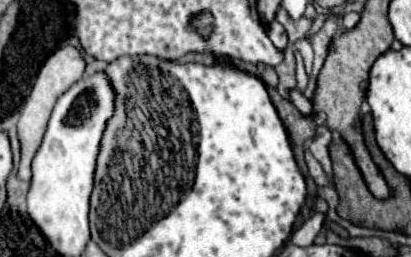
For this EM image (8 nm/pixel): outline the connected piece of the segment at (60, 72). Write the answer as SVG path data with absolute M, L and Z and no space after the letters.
M65 45L61 49L57 49L47 61L45 65L41 67L39 75L37 75L37 81L31 89L31 95L25 98L19 113L21 119L17 123L17 133L19 133L19 141L21 141L21 165L19 165L19 179L23 181L29 181L31 179L31 161L43 141L43 135L45 135L45 129L47 129L47 121L49 121L49 115L51 115L51 109L55 105L55 101L59 99L59 95L63 95L77 79L81 79L81 75L85 73L85 59L83 59L83 53L73 47L73 45Z

